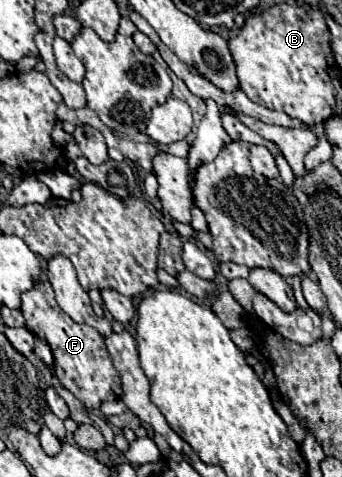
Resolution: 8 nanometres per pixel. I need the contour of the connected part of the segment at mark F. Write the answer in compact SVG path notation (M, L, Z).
M38 282L34 290L22 294L22 314L26 318L26 328L50 344L54 354L54 372L60 384L70 390L88 410L100 408L104 402L118 400L122 396L120 374L116 372L112 358L104 346L104 338L98 330L86 324L76 324L68 314L64 314L56 300L50 282Z

